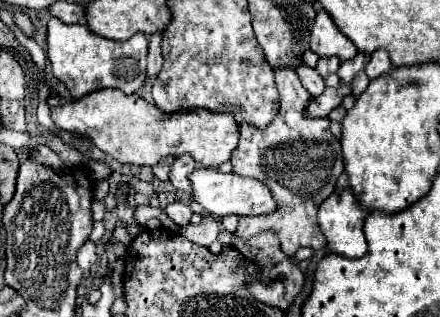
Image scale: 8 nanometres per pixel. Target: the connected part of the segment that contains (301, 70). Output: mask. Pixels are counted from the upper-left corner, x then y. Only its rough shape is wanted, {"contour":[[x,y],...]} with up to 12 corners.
{"contour":[[305,63],[295,67],[303,87],[313,97],[323,93],[323,77]]}

